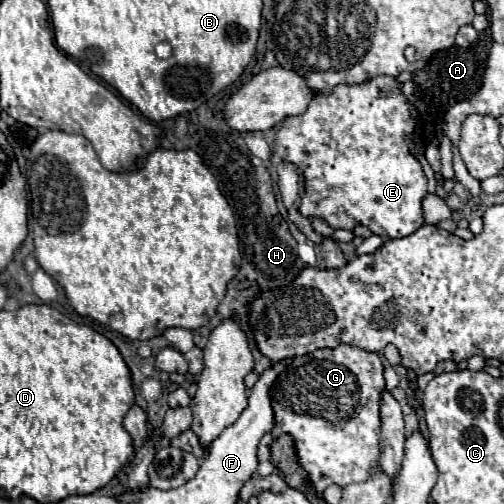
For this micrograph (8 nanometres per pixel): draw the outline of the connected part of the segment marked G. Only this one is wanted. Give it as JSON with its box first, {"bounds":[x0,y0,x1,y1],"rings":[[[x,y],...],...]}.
{"bounds":[271,345,385,495],"rings":[[[339,345],[335,349],[317,349],[303,357],[295,357],[287,365],[271,387],[271,405],[275,413],[275,425],[271,433],[289,433],[295,437],[297,457],[319,495],[325,487],[337,483],[341,487],[349,483],[359,483],[369,477],[369,469],[377,465],[379,459],[379,395],[385,389],[383,365],[377,353],[355,349],[349,345]]]}

